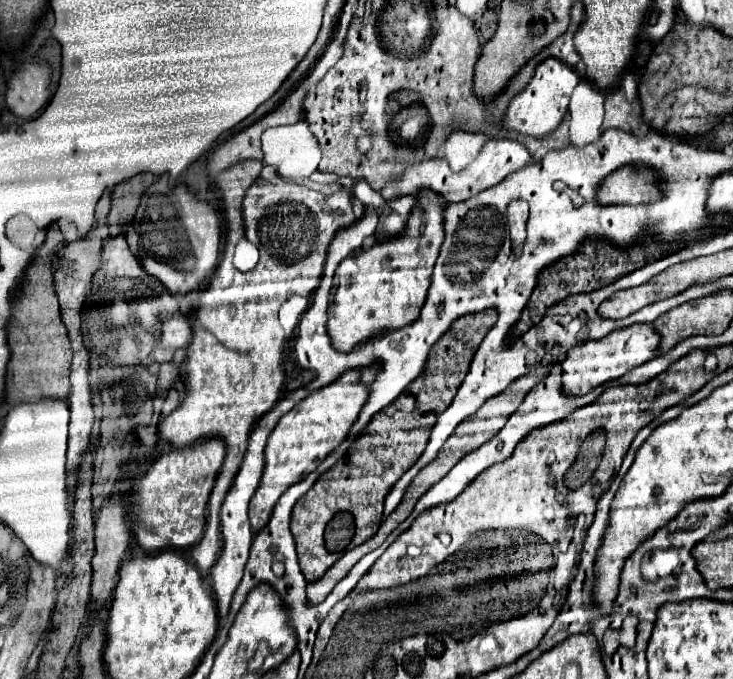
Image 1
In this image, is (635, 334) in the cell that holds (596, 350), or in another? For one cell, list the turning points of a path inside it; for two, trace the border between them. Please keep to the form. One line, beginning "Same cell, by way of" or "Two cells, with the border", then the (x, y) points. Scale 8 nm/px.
Same cell, by way of (630, 331)

